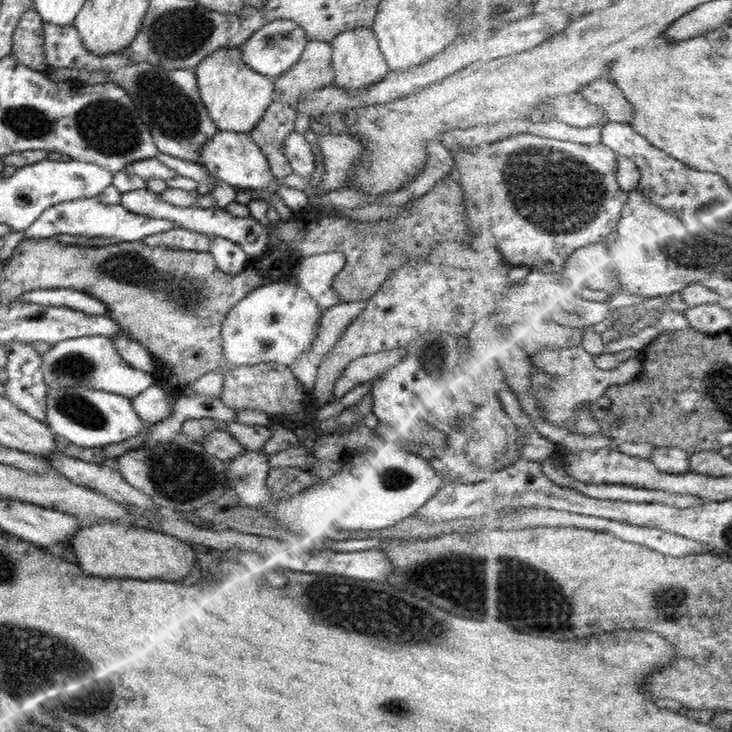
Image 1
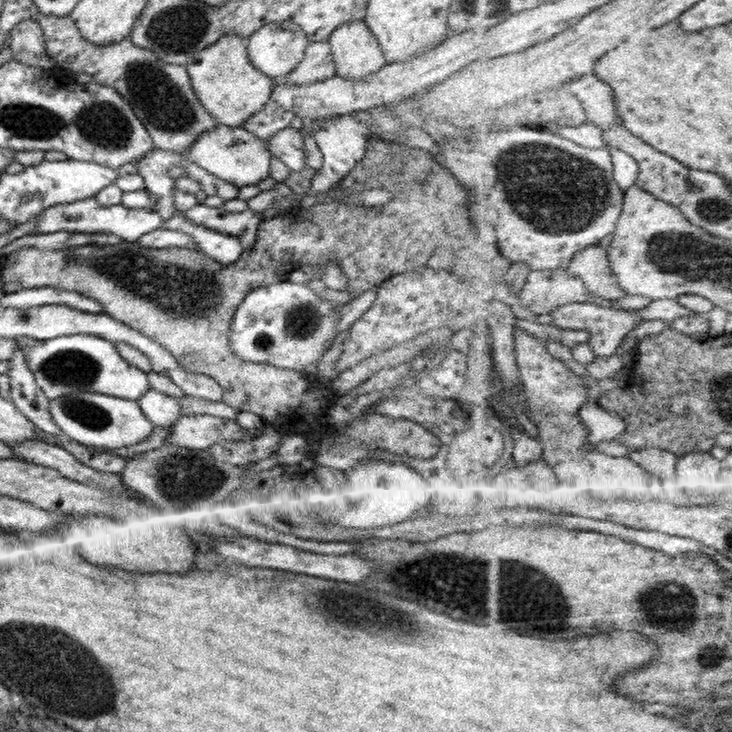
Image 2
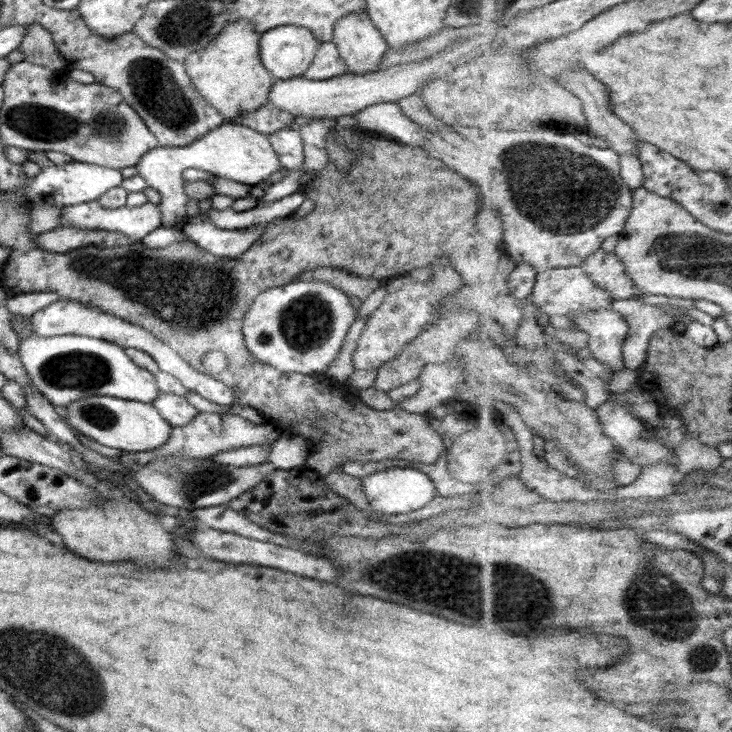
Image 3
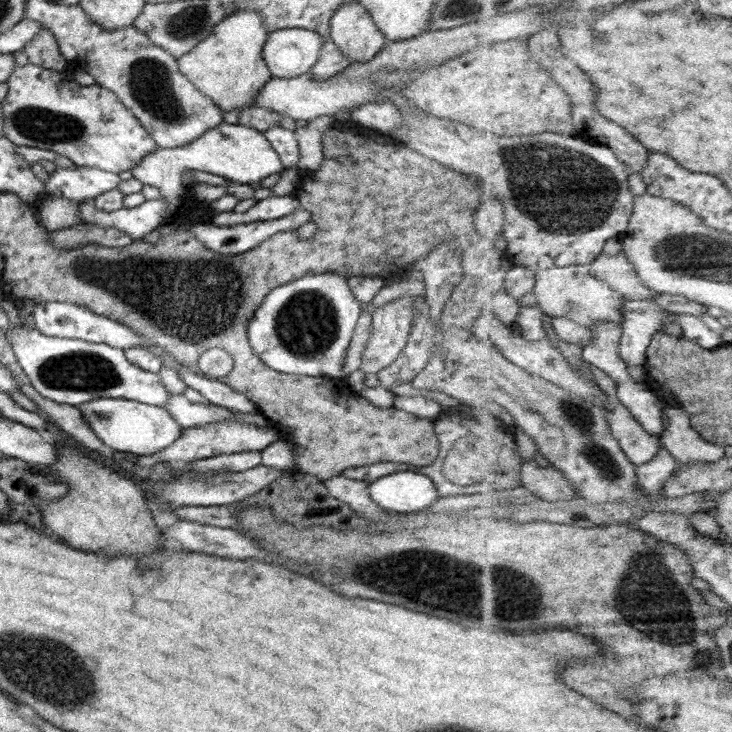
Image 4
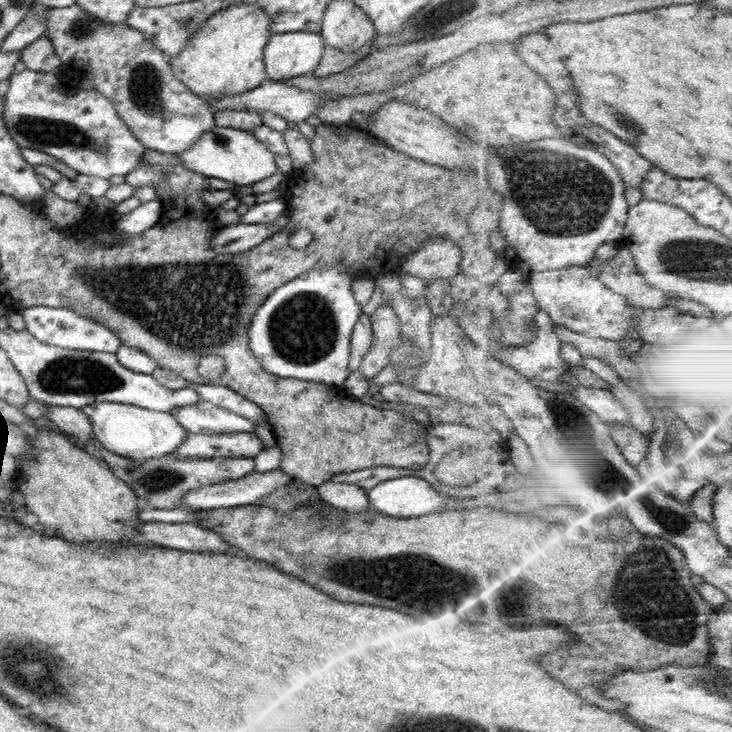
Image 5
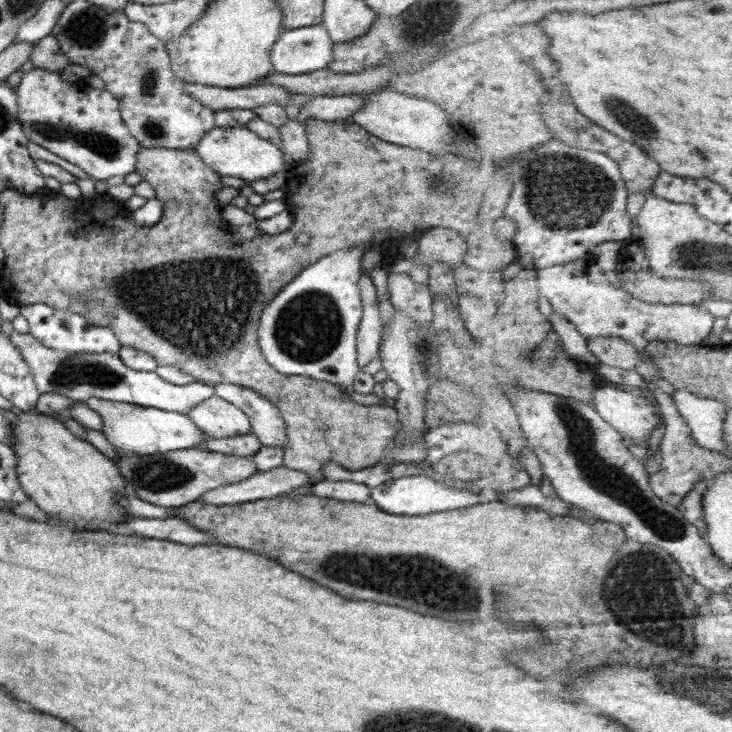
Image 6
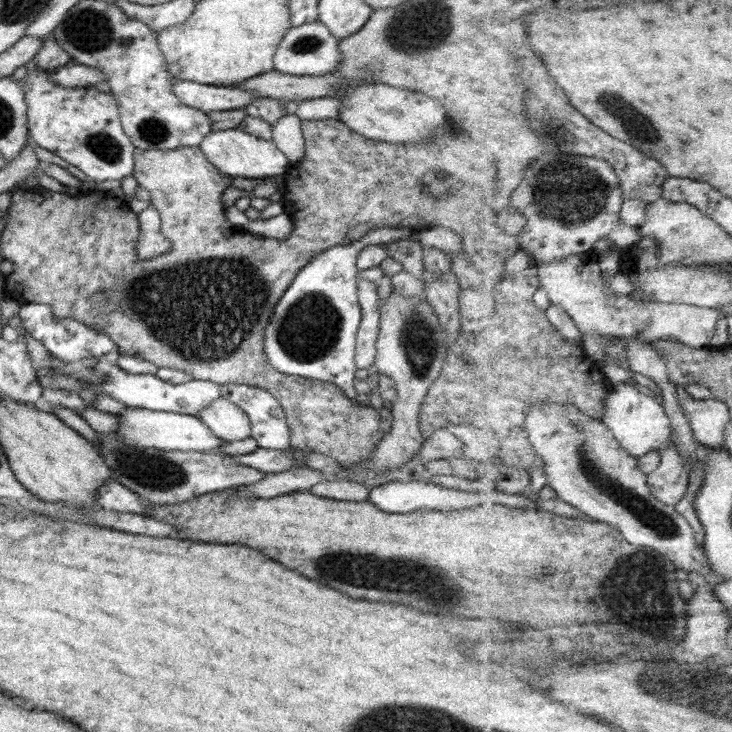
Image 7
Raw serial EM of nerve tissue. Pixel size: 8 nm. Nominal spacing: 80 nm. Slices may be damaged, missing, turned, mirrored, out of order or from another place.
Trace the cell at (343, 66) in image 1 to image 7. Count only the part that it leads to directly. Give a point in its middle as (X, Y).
(341, 10)

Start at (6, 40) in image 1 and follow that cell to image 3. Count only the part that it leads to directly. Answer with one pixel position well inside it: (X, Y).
(155, 87)

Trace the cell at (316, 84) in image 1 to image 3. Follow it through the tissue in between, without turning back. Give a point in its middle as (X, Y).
(326, 64)

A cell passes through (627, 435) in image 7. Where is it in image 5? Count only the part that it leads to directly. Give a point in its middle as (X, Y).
(606, 406)

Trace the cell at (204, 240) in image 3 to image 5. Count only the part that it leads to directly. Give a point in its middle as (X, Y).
(239, 238)

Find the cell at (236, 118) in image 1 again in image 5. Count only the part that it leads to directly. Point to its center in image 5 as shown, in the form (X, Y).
(225, 56)

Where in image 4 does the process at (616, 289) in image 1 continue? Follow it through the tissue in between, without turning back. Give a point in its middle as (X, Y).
(618, 271)

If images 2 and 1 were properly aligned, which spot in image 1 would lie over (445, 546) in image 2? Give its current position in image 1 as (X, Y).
(444, 544)

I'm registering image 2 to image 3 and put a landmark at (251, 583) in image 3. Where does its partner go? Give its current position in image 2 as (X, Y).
(256, 582)

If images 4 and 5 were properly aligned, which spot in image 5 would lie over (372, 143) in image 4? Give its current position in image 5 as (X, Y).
(367, 146)

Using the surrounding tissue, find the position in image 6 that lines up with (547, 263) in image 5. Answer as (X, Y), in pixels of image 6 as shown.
(552, 260)

